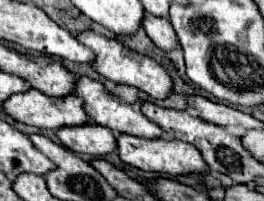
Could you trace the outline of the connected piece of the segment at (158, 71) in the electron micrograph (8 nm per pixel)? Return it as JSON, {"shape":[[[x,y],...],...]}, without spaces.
{"shape":[[[86,30],[86,32],[78,32],[76,38],[80,38],[80,42],[84,46],[88,46],[92,52],[94,52],[94,62],[90,62],[90,66],[100,74],[104,76],[106,80],[112,80],[116,84],[128,84],[128,86],[136,86],[140,90],[144,90],[148,96],[152,98],[166,98],[170,92],[172,92],[172,80],[170,76],[166,74],[166,70],[154,62],[152,58],[148,56],[142,56],[138,52],[132,52],[128,50],[126,46],[122,46],[120,42],[116,42],[114,38],[106,38],[102,34],[96,34],[92,30]]]}

